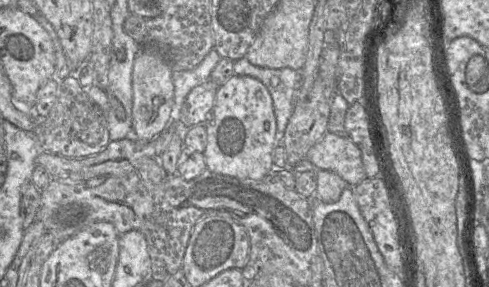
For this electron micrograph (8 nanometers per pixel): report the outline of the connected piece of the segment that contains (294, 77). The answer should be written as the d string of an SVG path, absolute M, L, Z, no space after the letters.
M245 56L234 61L233 71L236 75L254 77L260 80L266 86L273 100L273 109L277 126L277 137L280 137L283 140L284 131L288 124L289 118L293 113L296 103L296 90L300 83L300 71L293 70L291 68L257 67L252 65Z

